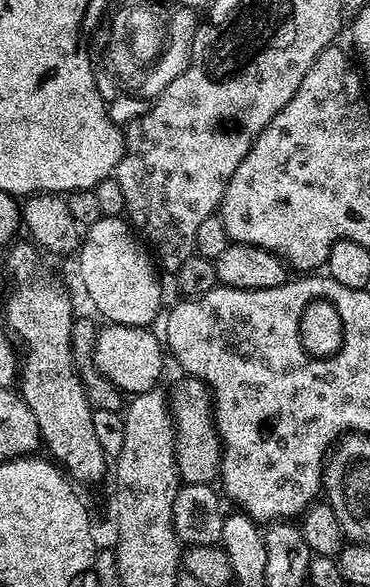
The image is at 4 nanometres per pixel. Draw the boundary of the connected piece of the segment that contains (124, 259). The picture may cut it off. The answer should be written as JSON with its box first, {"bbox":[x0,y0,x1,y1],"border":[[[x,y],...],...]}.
{"bbox":[76,216,162,326],"border":[[[104,216],[96,220],[96,224],[85,227],[82,244],[76,251],[77,258],[82,286],[91,304],[106,317],[107,323],[116,326],[151,325],[150,321],[162,306],[162,282],[158,279],[159,271],[151,251],[125,217]]]}

